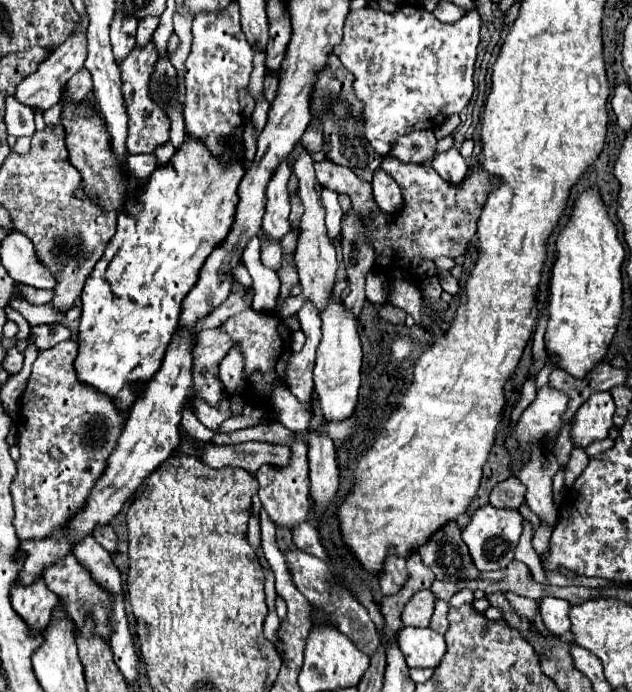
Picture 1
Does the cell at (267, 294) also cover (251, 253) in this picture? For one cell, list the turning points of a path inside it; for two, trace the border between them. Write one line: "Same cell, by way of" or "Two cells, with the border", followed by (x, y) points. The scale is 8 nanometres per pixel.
Same cell, by way of (271, 292)

